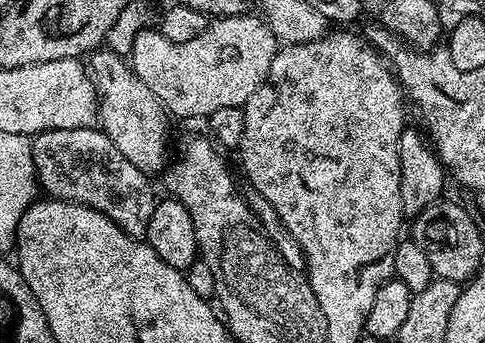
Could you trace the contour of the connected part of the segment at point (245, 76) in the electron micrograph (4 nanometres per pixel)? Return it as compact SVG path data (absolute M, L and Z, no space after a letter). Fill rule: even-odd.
M252 16L215 18L202 31L202 35L198 35L198 39L190 39L190 43L170 43L170 39L163 37L155 28L144 27L134 39L130 54L132 70L136 72L138 79L142 79L142 83L146 83L146 87L150 87L150 91L154 91L161 105L173 118L196 116L207 119L222 107L242 107L266 79L278 48L271 27L259 16Z

